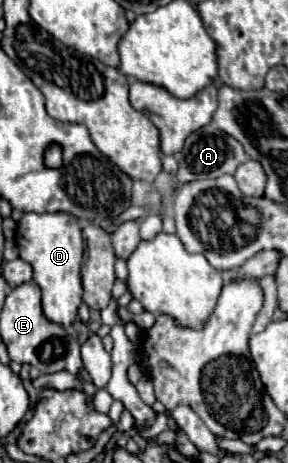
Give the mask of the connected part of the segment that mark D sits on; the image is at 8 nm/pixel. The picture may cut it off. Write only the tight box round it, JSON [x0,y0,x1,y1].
[16,213,84,327]

